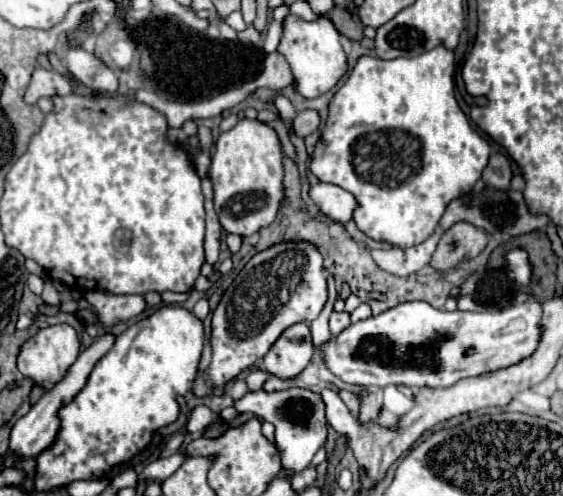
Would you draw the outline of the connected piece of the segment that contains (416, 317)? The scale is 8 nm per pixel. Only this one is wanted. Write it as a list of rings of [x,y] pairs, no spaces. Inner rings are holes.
[[[409,301],[349,325],[341,335],[323,345],[323,357],[329,371],[351,385],[445,389],[465,377],[493,373],[533,355],[541,339],[541,313],[539,301],[527,301],[493,313],[459,309],[449,313],[425,301]]]

